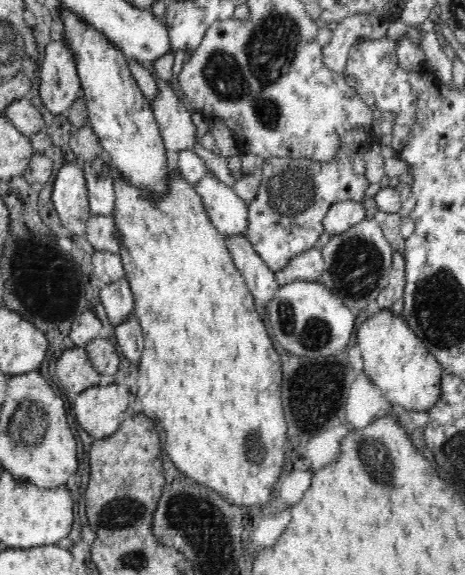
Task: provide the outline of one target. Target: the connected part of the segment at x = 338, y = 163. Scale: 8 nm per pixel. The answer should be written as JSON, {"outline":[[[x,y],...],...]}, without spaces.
{"outline":[[[369,125],[348,131],[330,161],[290,157],[264,159],[258,193],[247,205],[247,240],[273,272],[286,267],[296,255],[315,247],[325,232],[322,220],[332,204],[347,200],[363,202],[370,186],[365,174],[364,154],[374,141]]]}

